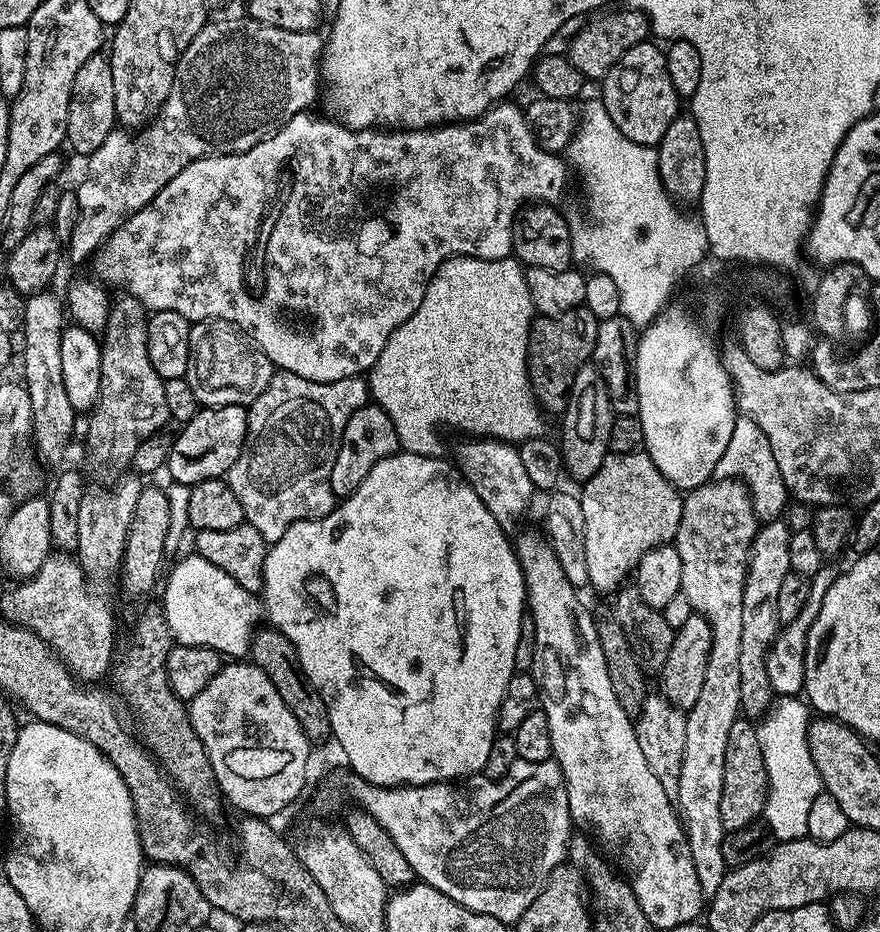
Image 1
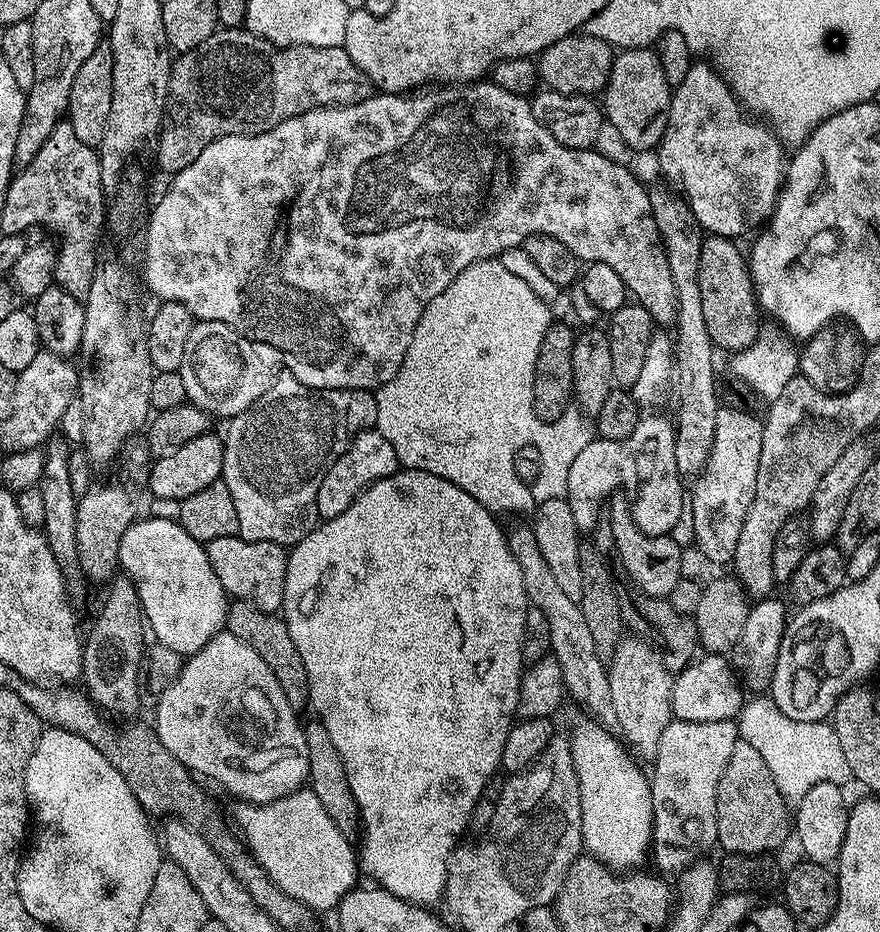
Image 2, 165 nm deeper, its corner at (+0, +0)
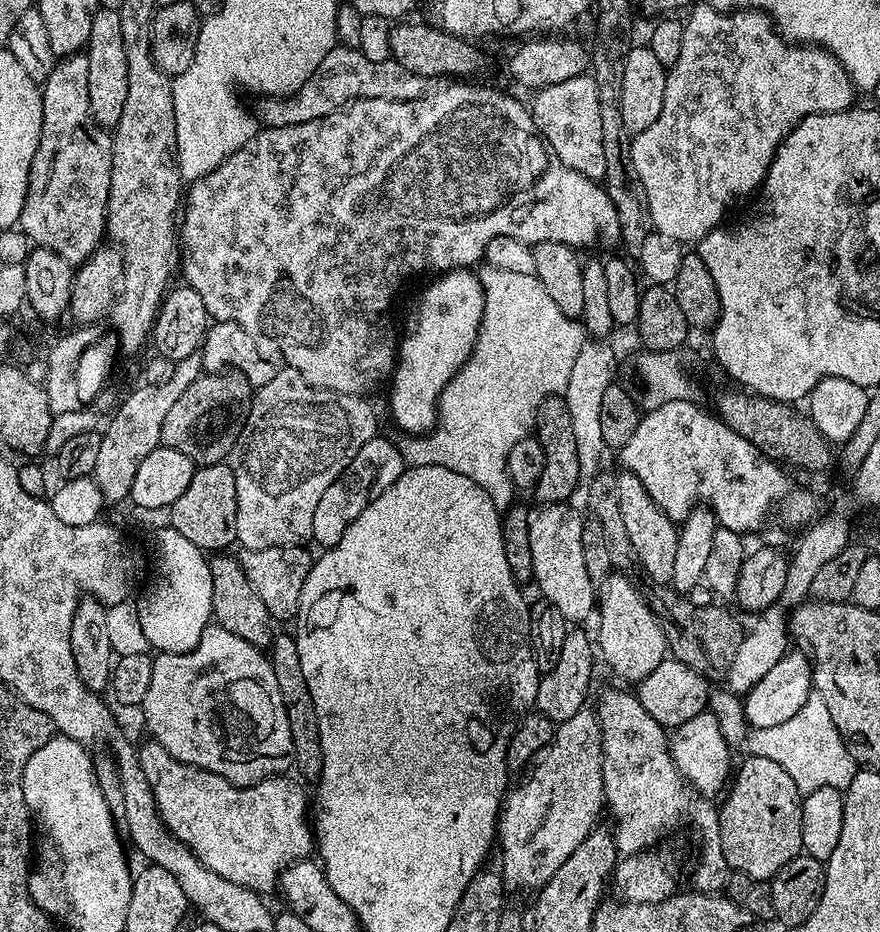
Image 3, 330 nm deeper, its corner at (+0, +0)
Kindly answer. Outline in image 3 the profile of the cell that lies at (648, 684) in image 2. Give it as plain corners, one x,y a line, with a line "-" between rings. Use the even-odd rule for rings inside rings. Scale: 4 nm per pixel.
613,574
604,581
598,592
598,616
600,612
600,640
598,636
598,652
604,655
604,660
624,680
639,682
669,655
668,637
664,635
664,625
652,610
652,605
624,574

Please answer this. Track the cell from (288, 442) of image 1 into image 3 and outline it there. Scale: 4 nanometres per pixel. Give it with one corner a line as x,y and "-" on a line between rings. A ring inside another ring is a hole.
282,366
270,382
259,385
255,389
250,406
250,414
238,434
236,444
232,448
230,463
232,473
234,474
234,490
238,498
238,518
236,519
236,544
241,549
249,548
250,550
266,550
267,548
291,548
300,546
307,541
312,534
314,526
314,510
318,506
318,501
322,499
322,494
330,490
330,486
341,476
344,468
362,450
366,442
370,442
372,437
377,435
376,412
368,405
369,401
363,396
347,396
341,392
327,392
324,388
315,388
313,384
307,384
298,370

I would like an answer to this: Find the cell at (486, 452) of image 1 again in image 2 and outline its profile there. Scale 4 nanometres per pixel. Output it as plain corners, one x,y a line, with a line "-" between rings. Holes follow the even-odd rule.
531,527
509,531
507,538
508,548
514,554
522,570
529,605
542,610
542,614
546,614
552,643
550,652
562,666
567,691
580,696
581,702
592,711
589,713
593,717
604,718
604,715
607,717
612,711
608,668
600,652
594,646
594,637
591,636
590,629
586,626
586,618
582,618
579,603
570,599
563,592
554,574
550,572
550,566
546,566
546,558
542,558
542,550
538,548
536,534

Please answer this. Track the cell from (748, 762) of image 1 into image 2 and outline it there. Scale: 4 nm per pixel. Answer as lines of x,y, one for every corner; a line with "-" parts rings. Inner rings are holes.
737,740
734,750
730,750
730,762
722,770
722,778
718,782
716,795
716,830
714,839
724,847
725,853
741,852
742,854
768,854
784,839
790,836
790,805
778,790
778,782
774,782
774,774
770,774
770,766
762,758
754,746
745,740

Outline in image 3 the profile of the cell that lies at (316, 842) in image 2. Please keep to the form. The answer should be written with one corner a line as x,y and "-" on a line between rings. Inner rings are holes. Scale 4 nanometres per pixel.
147,742
148,744
139,745
140,761
142,762
142,770
146,770
146,778
150,782
150,786
154,790
154,802
160,811
160,817
163,818
167,828
177,836
180,841
190,849
190,851
199,858
206,866
210,866
210,870
214,870
214,874
222,874
222,878
226,878
230,882
234,882
238,886
246,886
251,892
261,894
269,894
268,892
276,892
280,883
280,874
285,868
291,866
296,860
306,860
313,855
314,852
314,828
310,823
310,796
304,793
305,785
303,783
295,784
291,780
291,775
281,774
272,776
269,780
259,780
258,783
250,785
248,788
242,788
238,784
232,784
226,778
222,778
213,772
207,772
201,768
195,768
192,764
186,762
178,762
178,758
174,758
166,749
155,742

